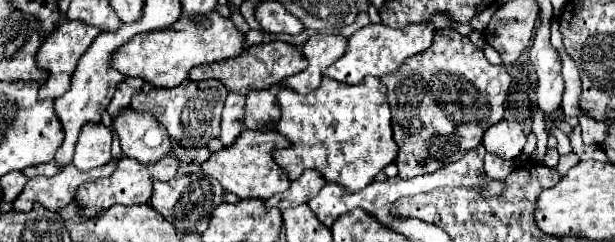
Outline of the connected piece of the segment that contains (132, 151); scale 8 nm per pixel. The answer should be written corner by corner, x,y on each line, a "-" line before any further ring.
128,106
112,120
112,126
120,138
122,154
142,164
156,162
172,150
168,132
164,132
164,126
148,112
136,112

